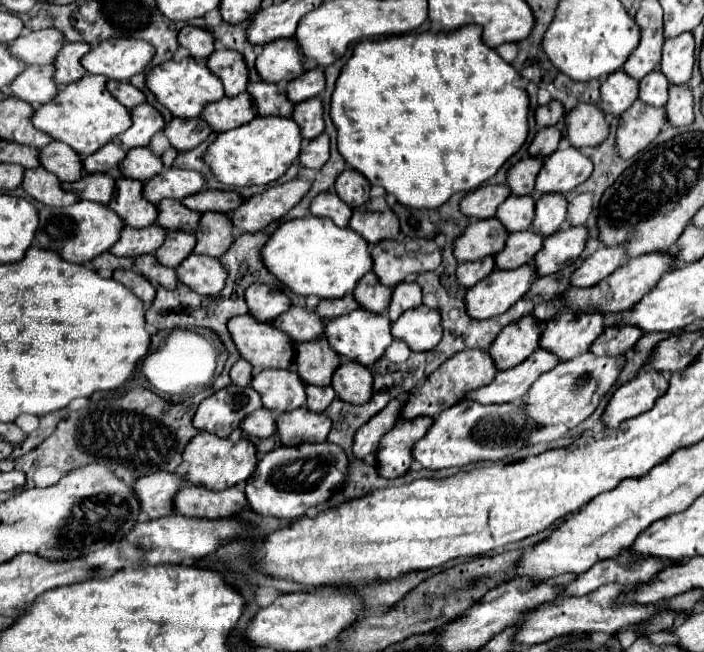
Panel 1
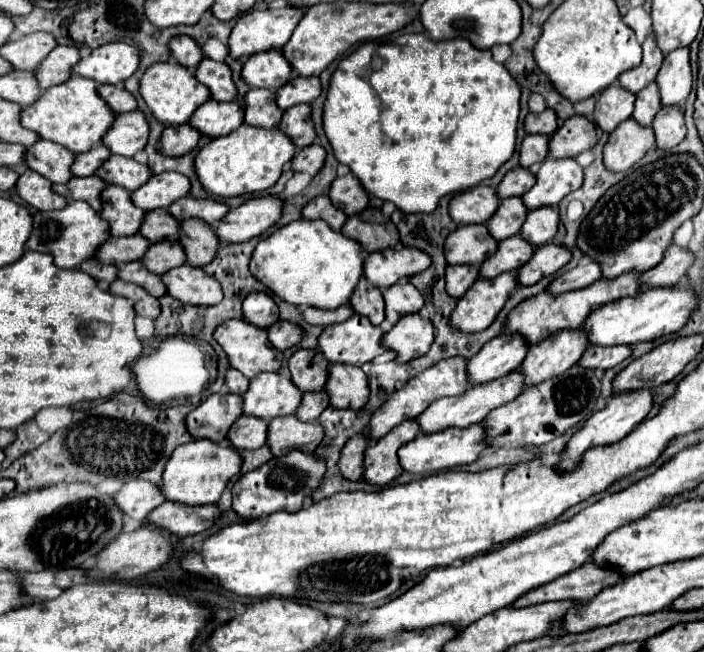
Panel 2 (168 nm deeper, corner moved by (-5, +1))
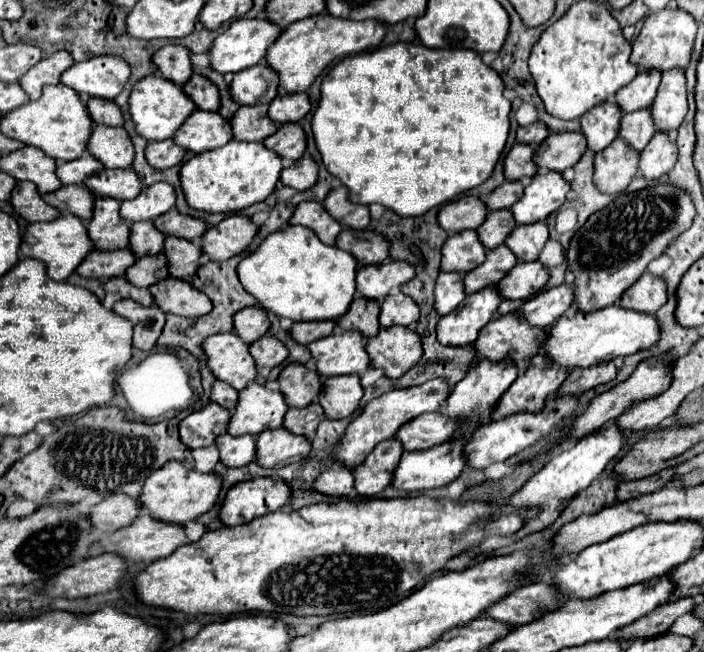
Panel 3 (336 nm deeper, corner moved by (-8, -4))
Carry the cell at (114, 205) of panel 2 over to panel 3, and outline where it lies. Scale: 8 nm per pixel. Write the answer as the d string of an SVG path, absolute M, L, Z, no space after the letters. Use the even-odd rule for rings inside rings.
M95 198L93 218L87 224L97 250L117 250L129 246L129 222L119 214L121 202L115 198Z

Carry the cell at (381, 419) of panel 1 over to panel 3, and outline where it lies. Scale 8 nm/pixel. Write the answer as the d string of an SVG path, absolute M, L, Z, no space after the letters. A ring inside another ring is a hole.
M335 460L313 484L313 488L321 494L329 496L349 496L353 490L353 472Z

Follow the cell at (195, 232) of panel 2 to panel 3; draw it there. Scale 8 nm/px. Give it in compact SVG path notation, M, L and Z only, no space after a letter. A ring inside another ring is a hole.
M167 236L163 252L171 260L171 276L191 280L197 274L203 254L199 244L179 236Z

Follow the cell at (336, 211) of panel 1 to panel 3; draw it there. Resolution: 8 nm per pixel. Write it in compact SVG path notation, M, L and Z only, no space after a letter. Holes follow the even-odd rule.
M315 200L299 204L299 208L295 210L295 214L289 222L311 228L313 232L317 232L319 240L323 240L325 244L335 244L339 232L343 230L341 224L325 210L325 206Z

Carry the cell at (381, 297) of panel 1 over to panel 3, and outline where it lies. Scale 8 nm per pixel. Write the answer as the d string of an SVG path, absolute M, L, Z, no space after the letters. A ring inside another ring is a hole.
M357 296L351 302L349 310L337 320L337 326L341 330L359 330L363 336L373 338L373 336L377 336L377 332L381 328L377 316L379 316L379 302Z

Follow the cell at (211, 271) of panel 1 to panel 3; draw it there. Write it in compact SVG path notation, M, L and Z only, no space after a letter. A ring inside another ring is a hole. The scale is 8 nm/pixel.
M169 276L153 284L149 290L155 296L155 304L163 308L163 312L167 314L171 312L171 314L187 316L187 318L197 318L213 310L213 304L207 298L207 294L181 278Z

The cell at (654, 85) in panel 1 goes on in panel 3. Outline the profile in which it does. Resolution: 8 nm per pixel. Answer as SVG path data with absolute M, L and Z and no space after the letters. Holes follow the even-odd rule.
M641 108L641 110L625 114L621 120L619 134L623 140L631 144L631 148L643 150L649 144L651 136L655 134L655 122L651 118L651 108Z

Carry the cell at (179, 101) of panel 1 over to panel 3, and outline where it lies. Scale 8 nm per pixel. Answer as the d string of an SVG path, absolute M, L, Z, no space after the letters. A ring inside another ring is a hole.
M147 76L143 80L139 80L133 86L133 92L129 96L129 112L131 118L137 126L137 132L147 138L147 140L167 140L173 138L173 134L179 130L179 126L187 120L187 116L191 112L195 112L197 106L191 100L191 96L187 96L183 92L183 86L165 80L163 76Z

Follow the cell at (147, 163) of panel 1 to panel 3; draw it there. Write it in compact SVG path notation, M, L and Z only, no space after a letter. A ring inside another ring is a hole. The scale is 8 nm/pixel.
M133 168L103 170L83 182L95 196L109 196L115 200L131 200L143 190L143 180Z

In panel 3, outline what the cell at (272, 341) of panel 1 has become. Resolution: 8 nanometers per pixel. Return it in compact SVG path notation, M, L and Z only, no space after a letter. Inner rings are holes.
M235 332L209 336L203 348L213 374L233 388L243 390L257 378L257 364L249 354L249 346Z

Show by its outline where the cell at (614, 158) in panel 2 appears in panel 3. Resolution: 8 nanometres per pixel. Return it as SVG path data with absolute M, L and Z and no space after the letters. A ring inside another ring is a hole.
M615 138L611 146L595 156L595 186L601 192L613 194L629 186L639 170L639 152L623 138Z

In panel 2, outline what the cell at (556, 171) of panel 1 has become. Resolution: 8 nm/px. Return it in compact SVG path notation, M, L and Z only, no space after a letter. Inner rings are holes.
M546 157L536 169L536 185L522 195L522 203L528 211L538 207L554 207L568 193L576 191L582 181L582 167L574 159Z

